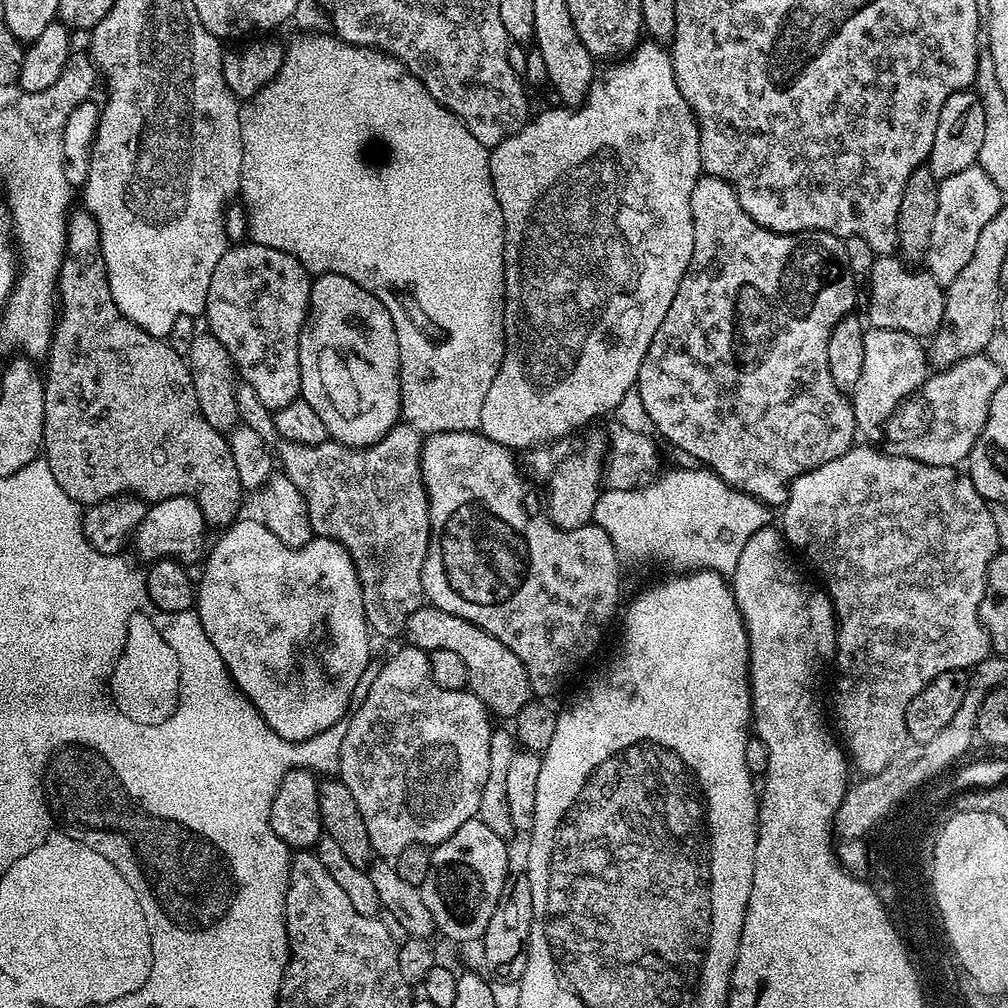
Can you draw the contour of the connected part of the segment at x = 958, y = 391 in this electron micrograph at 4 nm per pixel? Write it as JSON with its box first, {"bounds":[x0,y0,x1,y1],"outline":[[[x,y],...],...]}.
{"bounds":[883,353,1003,468],"outline":[[[983,353],[972,355],[949,368],[933,371],[926,384],[929,389],[940,388],[940,392],[923,393],[924,404],[928,407],[928,428],[921,432],[904,428],[903,413],[896,411],[884,423],[883,451],[890,456],[910,458],[914,462],[926,462],[930,466],[956,468],[963,465],[985,425],[992,396],[1003,379],[1003,371]]]}

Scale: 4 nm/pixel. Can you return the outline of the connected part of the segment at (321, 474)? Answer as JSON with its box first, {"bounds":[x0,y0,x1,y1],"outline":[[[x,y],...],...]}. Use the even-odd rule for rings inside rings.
{"bounds":[274,422,430,637],"outline":[[[398,422],[378,443],[368,448],[348,448],[331,438],[318,446],[302,446],[298,442],[280,440],[274,448],[279,467],[280,464],[284,467],[281,468],[283,475],[288,476],[290,482],[298,486],[302,498],[306,498],[313,533],[337,540],[356,561],[366,622],[377,637],[399,637],[410,614],[425,603],[422,566],[428,553],[430,510],[420,469],[421,443],[422,433],[417,428]]]}

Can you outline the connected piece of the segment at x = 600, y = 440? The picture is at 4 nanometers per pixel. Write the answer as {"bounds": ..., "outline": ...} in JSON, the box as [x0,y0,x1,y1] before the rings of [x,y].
{"bounds":[546,432,606,530],"outline":[[[600,432],[590,433],[573,456],[557,459],[555,468],[547,477],[548,496],[546,492],[546,511],[555,528],[572,530],[591,521],[592,510],[602,491],[605,459],[606,436]]]}

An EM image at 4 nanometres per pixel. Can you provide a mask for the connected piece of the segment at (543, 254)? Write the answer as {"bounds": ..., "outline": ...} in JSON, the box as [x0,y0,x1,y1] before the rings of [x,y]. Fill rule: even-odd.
{"bounds":[479,42,702,450],"outline":[[[641,42],[632,49],[631,53],[619,62],[599,73],[593,80],[588,96],[583,104],[579,106],[555,106],[548,108],[531,117],[522,130],[518,130],[512,136],[508,136],[501,144],[496,145],[488,153],[490,158],[490,170],[486,174],[487,179],[494,186],[494,196],[498,198],[500,213],[504,219],[504,314],[505,314],[505,352],[498,374],[494,382],[490,382],[490,390],[486,390],[486,402],[482,402],[482,418],[480,419],[479,431],[484,433],[486,438],[498,442],[502,446],[513,450],[531,450],[537,446],[547,445],[548,440],[560,440],[563,436],[571,434],[575,428],[604,416],[607,412],[615,413],[622,405],[623,399],[628,393],[635,389],[638,370],[642,366],[642,358],[646,358],[646,350],[650,350],[650,342],[654,334],[658,334],[658,326],[662,326],[662,318],[666,318],[666,310],[670,310],[670,302],[674,302],[674,294],[678,294],[678,282],[682,282],[682,274],[686,274],[686,266],[690,262],[690,254],[694,254],[694,218],[690,214],[690,194],[694,194],[694,186],[702,175],[700,166],[700,127],[696,125],[696,115],[690,110],[686,98],[682,98],[682,90],[678,90],[678,82],[674,74],[672,57],[667,47],[656,42]]]}

